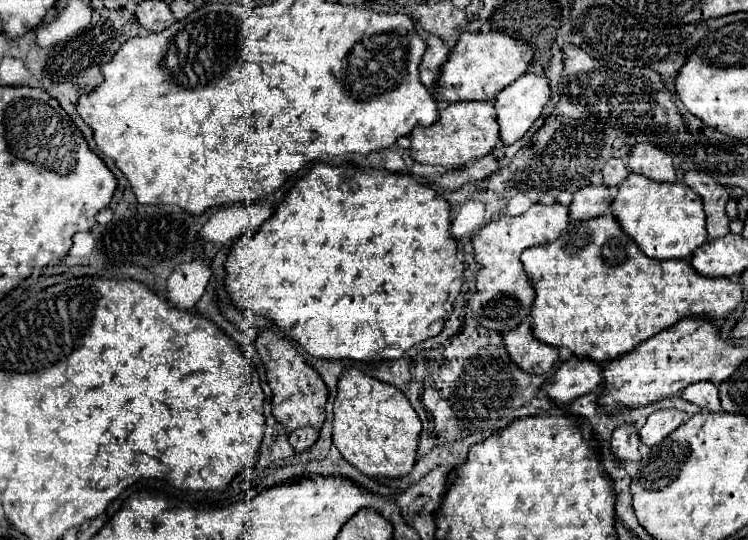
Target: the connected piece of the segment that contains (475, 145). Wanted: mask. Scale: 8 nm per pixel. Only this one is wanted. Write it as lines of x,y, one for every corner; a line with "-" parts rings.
492,102
448,104
444,110
440,110
440,116
432,126
414,128
410,132
410,138
412,138
412,146
410,146
412,154
410,156
414,162
432,164
432,166
446,166
446,168
464,166
472,160
482,158
484,154
492,152
492,148
500,142
494,104

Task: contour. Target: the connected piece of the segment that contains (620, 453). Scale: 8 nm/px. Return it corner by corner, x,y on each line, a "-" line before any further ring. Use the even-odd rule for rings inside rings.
624,424
614,430
610,450
612,450
614,458
620,462
636,462
636,460
640,460
638,444
640,444
640,438
636,432
636,426

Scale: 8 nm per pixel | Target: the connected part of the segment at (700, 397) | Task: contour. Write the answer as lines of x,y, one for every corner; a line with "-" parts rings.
698,382
698,384
690,384
682,394
684,400
710,410
710,412
720,412
720,398
718,398
718,386
710,384
710,382

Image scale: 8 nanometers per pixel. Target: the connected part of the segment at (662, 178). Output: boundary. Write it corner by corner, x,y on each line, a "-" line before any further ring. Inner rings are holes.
636,144
628,156
628,170
656,182
676,182
672,158
652,144

